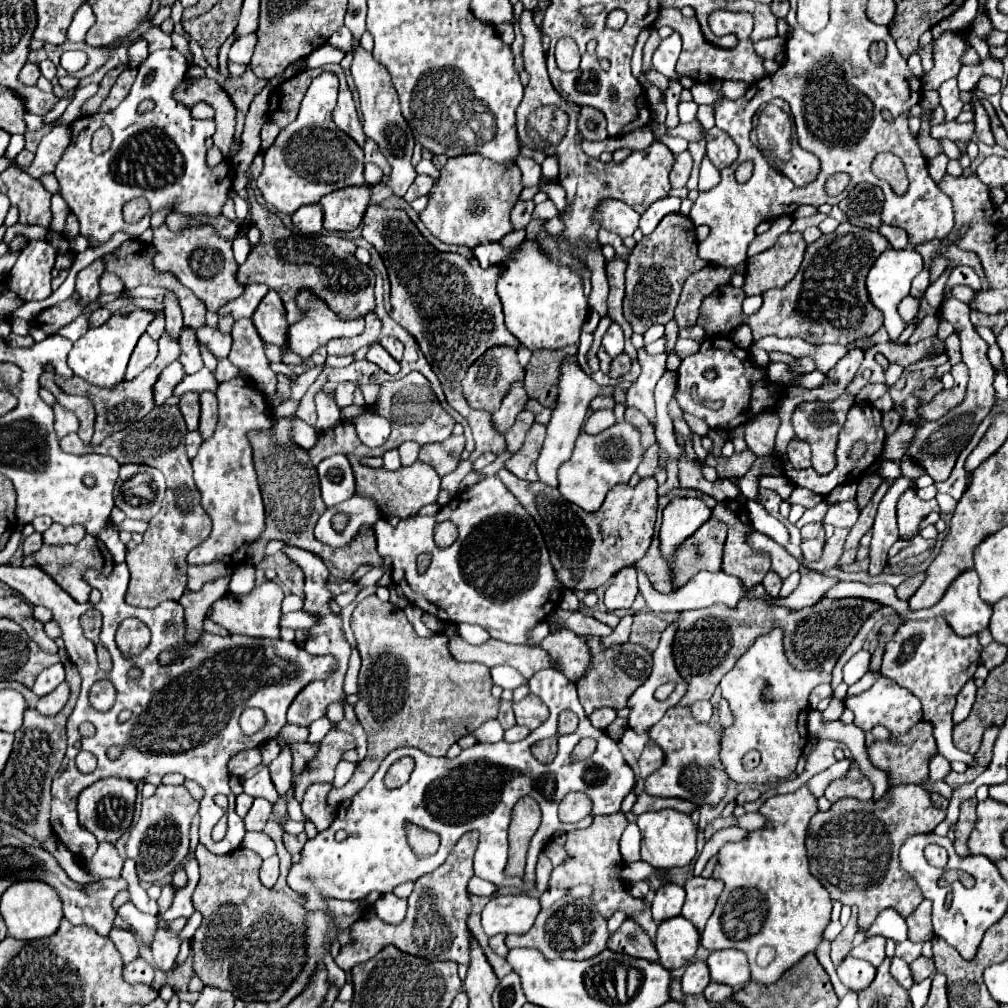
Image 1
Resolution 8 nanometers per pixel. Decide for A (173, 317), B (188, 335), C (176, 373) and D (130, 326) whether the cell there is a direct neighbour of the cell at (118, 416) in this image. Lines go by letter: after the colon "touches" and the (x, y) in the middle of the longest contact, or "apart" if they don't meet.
A: touches (170, 336)
B: touches (180, 349)
C: touches (155, 381)
D: touches (94, 384)

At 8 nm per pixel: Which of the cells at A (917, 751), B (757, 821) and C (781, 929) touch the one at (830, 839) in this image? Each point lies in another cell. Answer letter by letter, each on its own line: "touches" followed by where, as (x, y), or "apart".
A: touches (904, 784)
B: apart
C: touches (808, 862)

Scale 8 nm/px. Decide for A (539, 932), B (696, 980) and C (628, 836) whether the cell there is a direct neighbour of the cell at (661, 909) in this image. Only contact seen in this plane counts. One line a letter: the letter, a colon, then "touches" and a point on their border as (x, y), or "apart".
A: apart
B: apart
C: apart

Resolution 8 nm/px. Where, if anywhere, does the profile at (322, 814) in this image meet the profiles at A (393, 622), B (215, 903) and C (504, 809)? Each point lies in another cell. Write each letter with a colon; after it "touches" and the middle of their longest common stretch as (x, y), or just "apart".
A: touches (327, 801)
B: apart
C: touches (329, 825)

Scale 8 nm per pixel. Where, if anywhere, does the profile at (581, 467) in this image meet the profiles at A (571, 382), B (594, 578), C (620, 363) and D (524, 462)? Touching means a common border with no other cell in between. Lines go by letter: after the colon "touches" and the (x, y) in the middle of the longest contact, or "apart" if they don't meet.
A: touches (567, 459)
B: touches (581, 507)
C: apart
D: apart

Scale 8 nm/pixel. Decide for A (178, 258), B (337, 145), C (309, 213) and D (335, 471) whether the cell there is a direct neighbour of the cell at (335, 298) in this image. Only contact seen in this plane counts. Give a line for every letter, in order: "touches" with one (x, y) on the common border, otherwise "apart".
A: touches (236, 278)
B: touches (272, 209)
C: touches (306, 234)
D: apart

